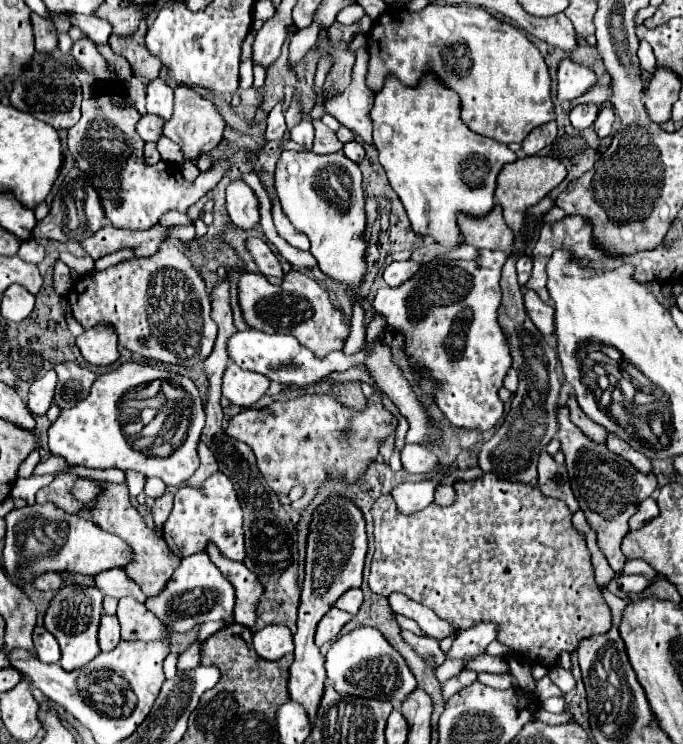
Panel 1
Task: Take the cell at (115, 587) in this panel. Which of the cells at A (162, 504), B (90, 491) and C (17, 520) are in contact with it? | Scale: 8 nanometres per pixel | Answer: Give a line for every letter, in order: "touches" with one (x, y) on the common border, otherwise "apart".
A: apart
B: apart
C: touches (109, 569)

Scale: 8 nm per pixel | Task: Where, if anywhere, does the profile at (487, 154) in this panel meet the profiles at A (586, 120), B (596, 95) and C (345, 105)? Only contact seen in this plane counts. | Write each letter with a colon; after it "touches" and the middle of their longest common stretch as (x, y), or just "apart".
A: apart
B: apart
C: touches (371, 119)

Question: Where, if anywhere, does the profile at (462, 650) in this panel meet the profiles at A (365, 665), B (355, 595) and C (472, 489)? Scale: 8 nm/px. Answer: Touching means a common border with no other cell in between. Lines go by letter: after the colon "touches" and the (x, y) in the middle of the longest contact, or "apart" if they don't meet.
A: apart
B: apart
C: touches (481, 623)

